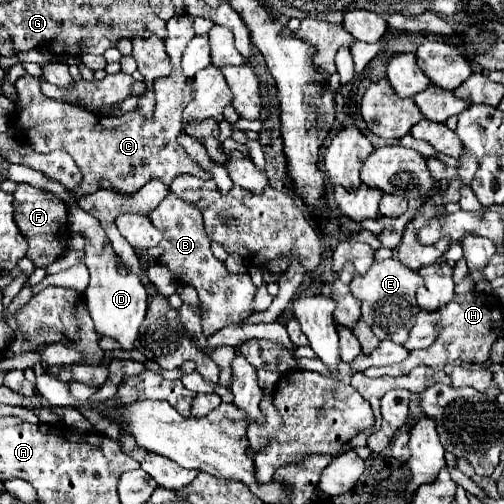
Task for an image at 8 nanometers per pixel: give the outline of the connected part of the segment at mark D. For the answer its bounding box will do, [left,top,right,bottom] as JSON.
[2,163,148,351]

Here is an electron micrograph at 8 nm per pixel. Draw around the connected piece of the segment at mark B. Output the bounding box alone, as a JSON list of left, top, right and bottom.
[138,191,256,337]

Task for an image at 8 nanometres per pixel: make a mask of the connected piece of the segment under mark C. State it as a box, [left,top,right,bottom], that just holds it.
[16,15,210,195]

